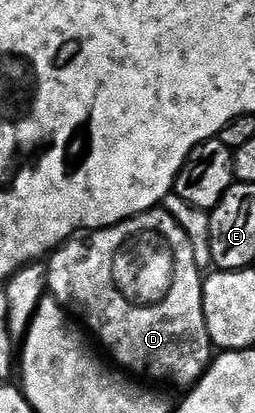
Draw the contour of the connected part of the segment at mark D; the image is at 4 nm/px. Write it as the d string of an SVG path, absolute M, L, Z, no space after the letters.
M164 209L145 211L141 215L133 215L129 219L124 219L114 227L103 227L100 231L85 233L80 237L69 239L48 256L47 266L49 268L48 294L56 299L69 312L70 316L80 320L91 332L91 335L91 330L93 330L92 338L94 340L97 338L109 350L108 358L110 360L113 358L112 362L118 368L129 373L146 371L151 378L158 379L161 383L174 383L177 387L185 387L184 389L196 385L209 370L209 364L215 358L215 348L207 333L207 321L203 313L203 269L199 265L195 265L195 249L191 249L191 241L187 237L187 233L183 233L179 221L175 221L175 217L171 217Z

